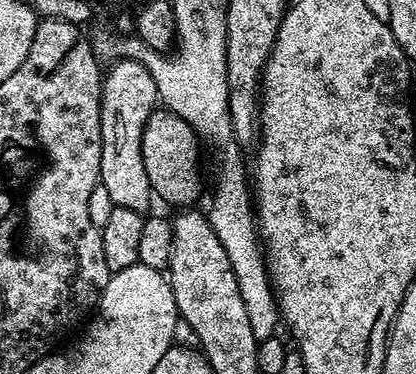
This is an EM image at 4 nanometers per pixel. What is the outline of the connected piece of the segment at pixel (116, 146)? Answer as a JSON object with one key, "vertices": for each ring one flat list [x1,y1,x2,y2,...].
{"vertices":[[132,58,121,60,113,69,104,73,101,81,101,178,100,184,107,186,114,208,126,208,142,214,150,211,149,203,154,203,153,187,147,178,147,169,143,167,143,130,147,118,158,111,159,101,155,90,155,78,151,78,147,66,135,62]]}

